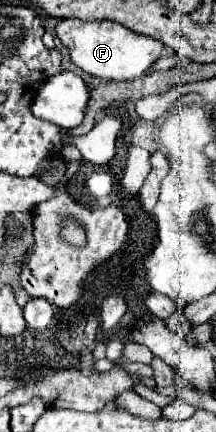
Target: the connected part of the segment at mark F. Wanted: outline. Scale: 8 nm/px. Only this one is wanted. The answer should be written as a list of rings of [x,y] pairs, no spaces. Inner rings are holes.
[[[60,19],[56,25],[56,37],[70,51],[72,61],[88,75],[110,79],[110,81],[132,81],[140,79],[160,59],[164,43],[146,35],[138,35],[116,21],[82,21],[82,19]]]

